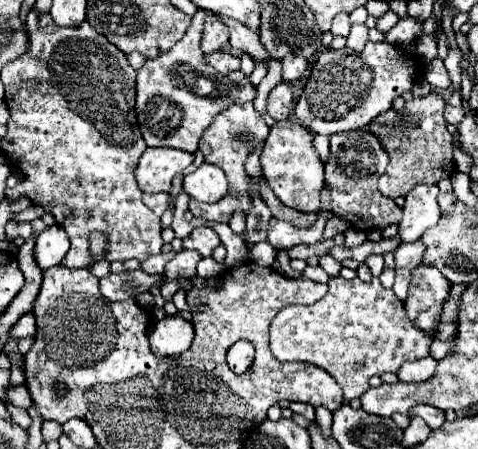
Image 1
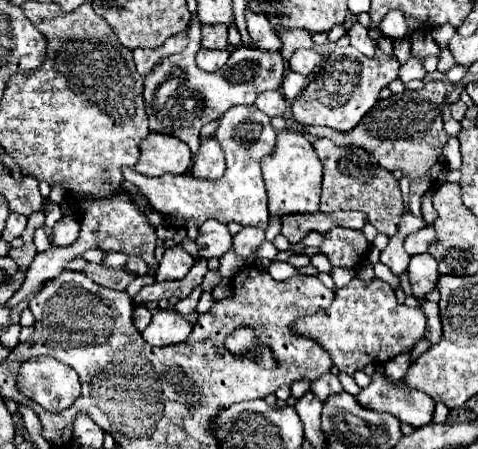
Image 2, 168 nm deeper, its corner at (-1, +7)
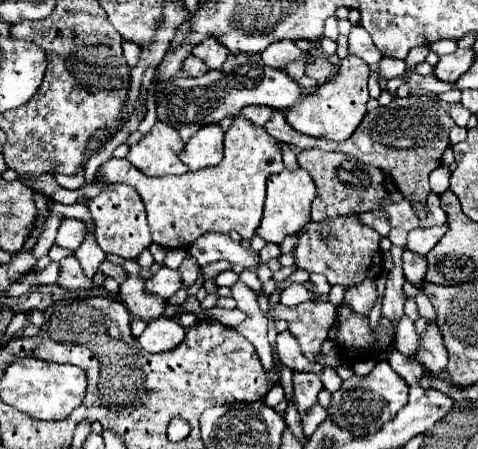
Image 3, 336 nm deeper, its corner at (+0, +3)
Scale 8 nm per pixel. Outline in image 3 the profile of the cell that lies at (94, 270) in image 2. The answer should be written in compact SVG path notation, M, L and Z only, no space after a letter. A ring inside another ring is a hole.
M74 256L62 259L60 266L62 266L62 268L60 268L60 278L56 280L58 286L62 286L62 288L72 288L72 290L74 290L74 288L92 290L92 288L96 286L94 280L84 274L80 262L78 262Z

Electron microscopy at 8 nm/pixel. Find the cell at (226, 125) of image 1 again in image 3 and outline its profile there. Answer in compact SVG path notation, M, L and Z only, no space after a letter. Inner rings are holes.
M236 116L224 134L224 160L216 168L187 172L180 176L148 178L126 158L110 158L100 166L104 182L120 182L132 186L148 212L152 240L164 248L188 248L204 232L236 230L244 240L252 240L262 220L266 200L266 178L282 172L282 156L276 140L262 126L252 124L244 116Z

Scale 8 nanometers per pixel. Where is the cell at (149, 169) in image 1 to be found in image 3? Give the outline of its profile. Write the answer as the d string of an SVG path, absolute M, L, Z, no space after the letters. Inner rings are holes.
M156 122L144 138L130 146L128 160L146 176L166 176L166 174L184 174L188 168L178 158L184 150L174 128L168 128L164 122Z

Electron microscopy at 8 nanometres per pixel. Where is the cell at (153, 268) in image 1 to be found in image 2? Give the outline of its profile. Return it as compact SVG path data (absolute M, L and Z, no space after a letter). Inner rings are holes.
M129 256L127 264L125 264L125 270L133 272L133 276L143 276L147 272L147 264L145 264L145 260L141 260L137 256Z

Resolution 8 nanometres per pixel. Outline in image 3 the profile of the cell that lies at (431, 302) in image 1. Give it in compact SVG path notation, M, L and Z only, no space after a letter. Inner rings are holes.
M404 250L404 276L406 276L406 280L414 286L422 286L426 272L428 272L426 258Z

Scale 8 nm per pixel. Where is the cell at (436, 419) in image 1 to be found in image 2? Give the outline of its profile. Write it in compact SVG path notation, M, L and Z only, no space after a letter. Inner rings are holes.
M375 366L371 374L371 384L363 388L355 400L363 408L375 412L389 412L409 426L425 426L433 418L435 402L421 390L407 388L401 380L391 380L383 366Z

